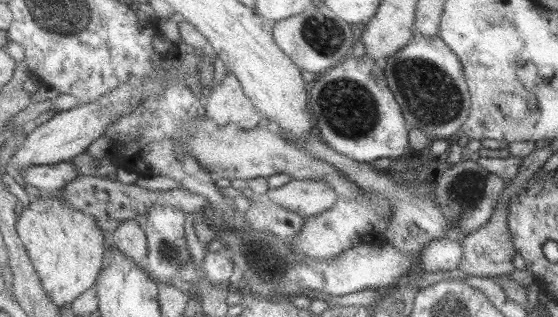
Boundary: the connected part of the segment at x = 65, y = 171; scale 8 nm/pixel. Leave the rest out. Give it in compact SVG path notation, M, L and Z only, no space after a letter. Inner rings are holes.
M61 161L51 165L30 166L22 170L24 180L42 193L57 195L65 182L75 180L77 170L72 161Z

